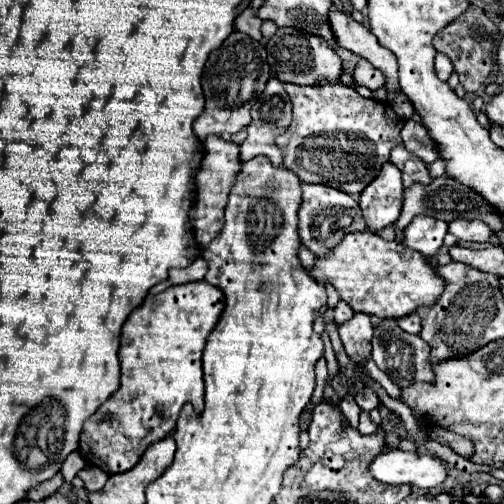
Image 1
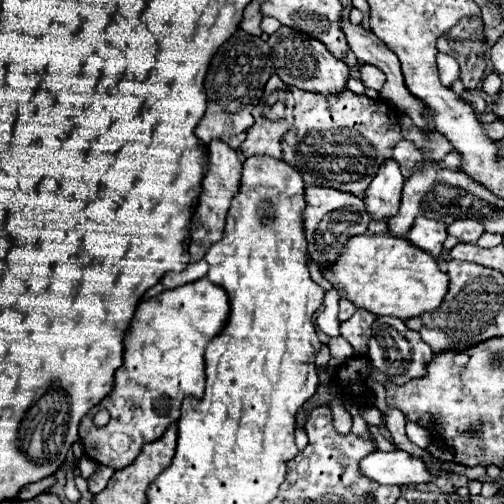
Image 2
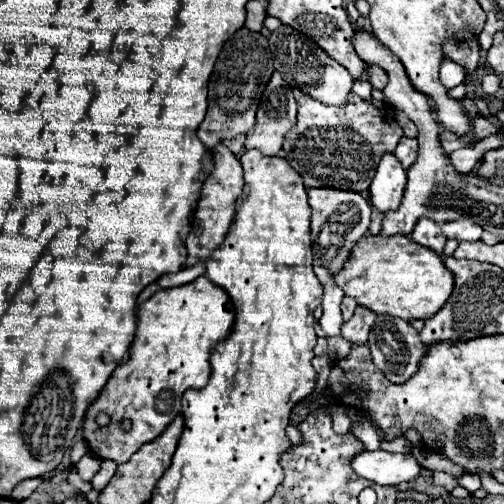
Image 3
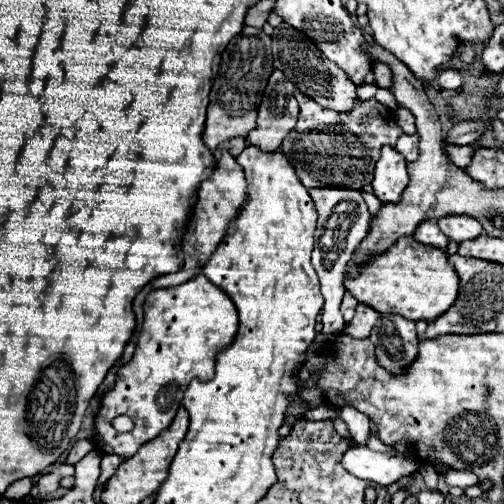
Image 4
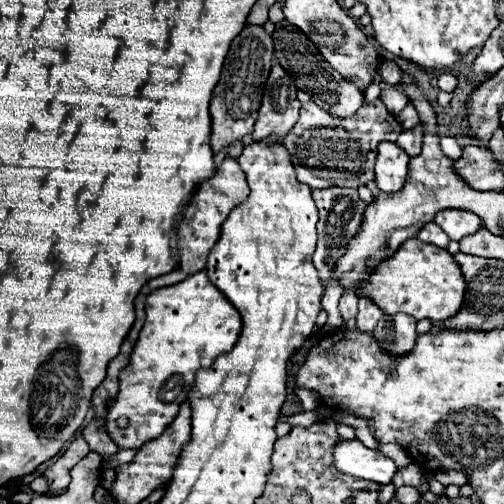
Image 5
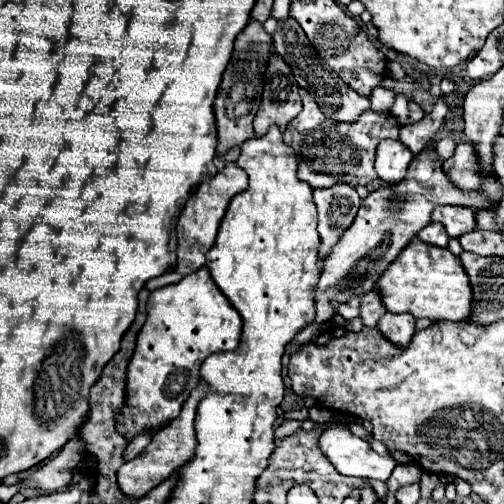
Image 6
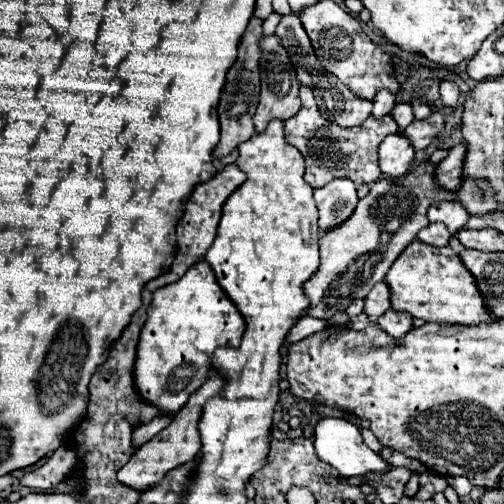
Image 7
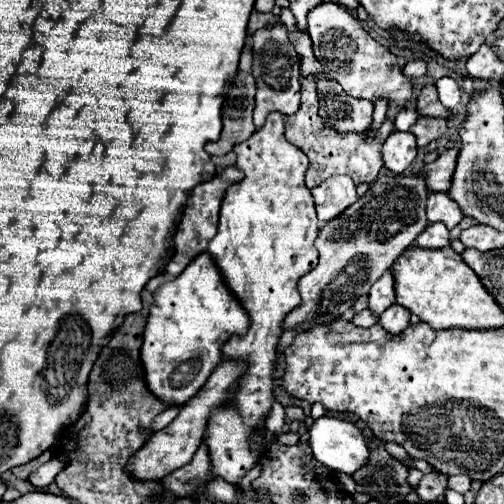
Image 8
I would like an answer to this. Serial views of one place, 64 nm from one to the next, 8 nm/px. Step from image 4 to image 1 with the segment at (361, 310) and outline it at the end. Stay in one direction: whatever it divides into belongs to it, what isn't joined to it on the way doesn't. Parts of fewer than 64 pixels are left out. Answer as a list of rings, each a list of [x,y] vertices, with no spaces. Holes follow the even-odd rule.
[[[356,312],[348,322],[340,324],[340,340],[348,358],[354,364],[360,364],[370,356],[370,340],[372,340],[372,318],[364,312]]]

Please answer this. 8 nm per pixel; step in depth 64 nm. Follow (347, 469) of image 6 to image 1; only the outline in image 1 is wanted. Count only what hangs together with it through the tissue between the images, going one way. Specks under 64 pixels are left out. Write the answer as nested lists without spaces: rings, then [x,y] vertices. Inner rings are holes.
[[[388,450],[370,462],[370,474],[382,484],[410,484],[434,488],[444,482],[446,466],[430,454]]]

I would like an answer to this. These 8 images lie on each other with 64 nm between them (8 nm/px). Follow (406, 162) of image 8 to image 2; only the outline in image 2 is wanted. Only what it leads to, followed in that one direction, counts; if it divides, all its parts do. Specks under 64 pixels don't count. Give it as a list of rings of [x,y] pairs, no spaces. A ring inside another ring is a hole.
[[[384,160],[380,164],[378,176],[370,182],[364,204],[374,218],[390,218],[398,212],[400,208],[400,198],[402,198],[402,186],[404,186],[404,176],[400,172],[400,166],[396,160]]]

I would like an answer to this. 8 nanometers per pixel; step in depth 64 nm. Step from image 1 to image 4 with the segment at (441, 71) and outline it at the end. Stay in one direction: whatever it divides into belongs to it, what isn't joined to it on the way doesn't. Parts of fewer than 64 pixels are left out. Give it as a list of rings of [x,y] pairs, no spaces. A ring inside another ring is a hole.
[[[444,70],[444,72],[438,76],[438,84],[440,84],[440,88],[444,88],[444,90],[458,90],[460,84],[462,84],[462,76],[460,76],[460,72],[456,72],[456,70]]]

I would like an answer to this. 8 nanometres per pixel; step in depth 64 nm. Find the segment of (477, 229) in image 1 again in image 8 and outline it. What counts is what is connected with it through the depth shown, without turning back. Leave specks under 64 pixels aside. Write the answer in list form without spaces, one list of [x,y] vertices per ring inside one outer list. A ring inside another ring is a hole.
[[[432,192],[428,196],[428,222],[444,222],[450,228],[454,228],[462,220],[462,212],[454,200],[448,198],[444,192]]]

